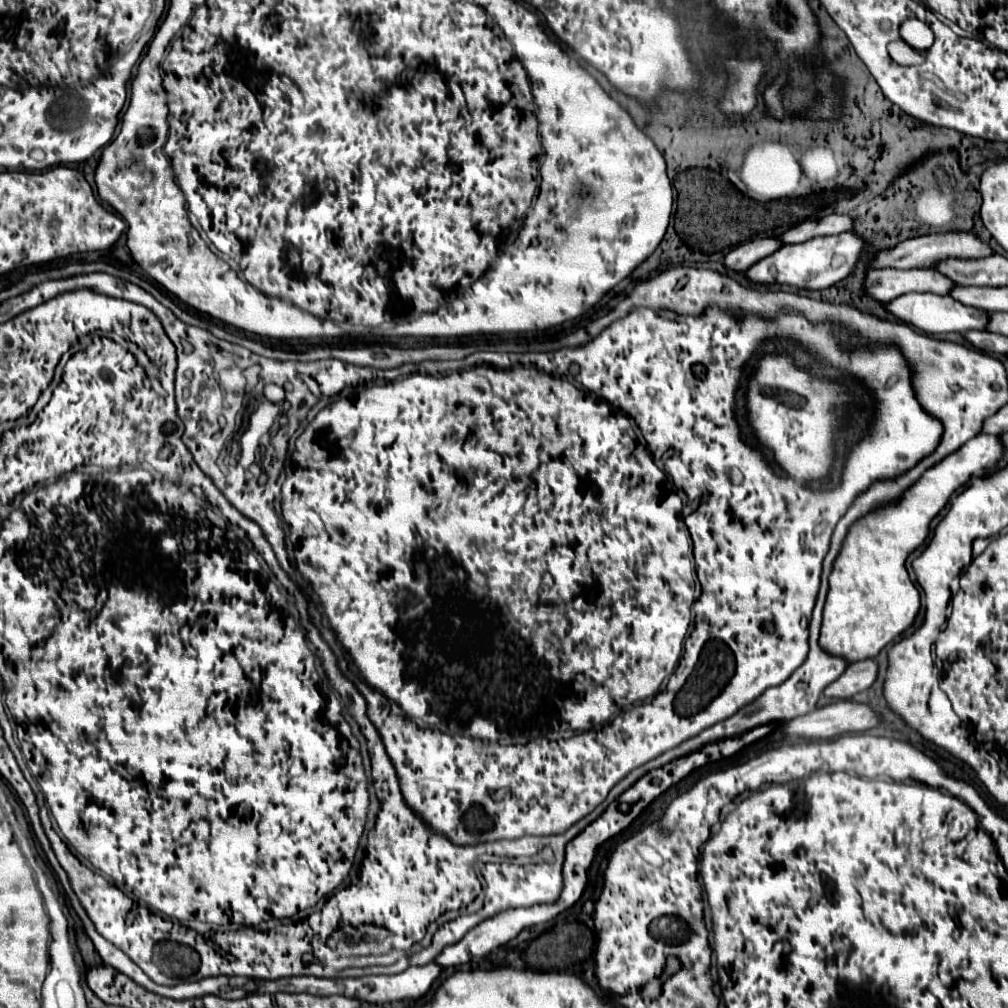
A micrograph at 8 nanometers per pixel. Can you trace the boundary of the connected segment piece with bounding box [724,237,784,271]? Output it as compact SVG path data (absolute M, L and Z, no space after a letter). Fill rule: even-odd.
M776 237L754 239L754 241L748 241L748 243L736 247L734 251L730 251L724 257L724 263L726 263L726 267L730 267L734 271L746 271L754 263L758 263L760 259L776 253L780 247L784 247L784 243L780 239L776 239Z

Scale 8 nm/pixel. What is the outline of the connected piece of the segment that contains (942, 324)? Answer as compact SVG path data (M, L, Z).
M906 293L888 303L888 311L894 313L900 321L910 323L918 327L924 333L938 335L948 331L972 331L972 329L986 329L990 315L980 309L972 309L968 305L962 305L960 301L952 299L950 295L934 295L934 293Z

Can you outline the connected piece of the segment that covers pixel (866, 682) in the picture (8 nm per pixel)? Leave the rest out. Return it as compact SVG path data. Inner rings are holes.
M876 659L854 661L838 677L838 681L830 683L824 689L824 695L830 699L850 699L856 693L868 689L876 679L878 679L878 661Z

